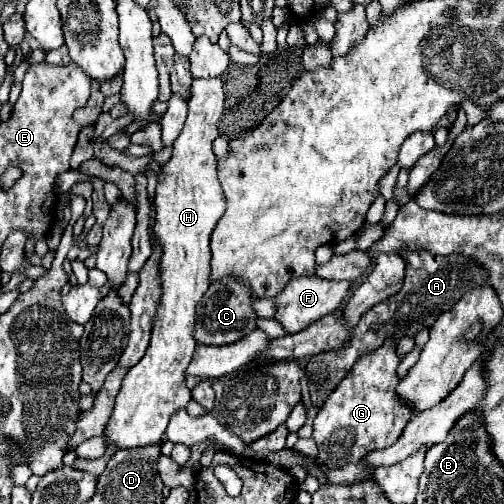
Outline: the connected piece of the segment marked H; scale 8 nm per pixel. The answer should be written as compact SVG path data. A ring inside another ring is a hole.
M215 76L215 78L207 78L207 80L205 80L205 78L193 80L193 84L191 84L191 100L189 100L189 116L187 116L187 120L185 120L185 126L183 126L181 136L173 142L173 156L171 156L171 160L163 166L163 172L161 172L161 176L159 176L157 196L155 196L155 220L153 220L151 230L153 230L155 242L161 246L161 258L159 258L161 300L159 300L159 306L157 306L157 312L155 312L155 318L153 318L151 342L149 342L149 348L147 348L145 356L125 374L123 386L121 386L117 398L115 398L115 408L113 408L111 420L109 420L109 424L105 426L105 432L103 432L105 438L107 438L107 442L115 442L117 448L137 448L137 446L157 444L157 442L161 440L161 436L163 436L163 432L165 432L165 428L167 428L167 424L169 424L169 416L171 416L177 408L187 406L187 402L191 400L191 390L189 390L187 384L185 384L185 370L187 370L187 366L189 366L189 362L191 362L191 358L193 358L193 354L195 354L195 348L197 348L197 340L193 338L193 334L195 334L195 308L197 308L197 302L203 298L203 294L205 294L207 288L209 288L209 274L211 274L211 266L209 266L209 262L211 262L209 240L211 240L213 228L217 226L217 220L219 220L219 218L223 216L223 212L225 212L225 194L223 194L221 184L219 184L219 178L217 178L217 156L213 154L213 148L211 148L213 140L219 136L217 124L219 124L219 120L221 120L221 116L223 116L223 110L225 110L225 78L223 78L223 76Z

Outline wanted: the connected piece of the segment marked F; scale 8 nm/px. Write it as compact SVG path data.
M317 274L291 280L285 286L285 290L281 294L277 294L277 298L275 298L275 302L277 302L275 320L279 320L287 332L299 332L299 330L307 328L309 324L313 324L315 320L319 320L321 316L335 312L339 308L339 304L347 298L349 288L351 288L349 280L327 280L327 278L319 278Z

